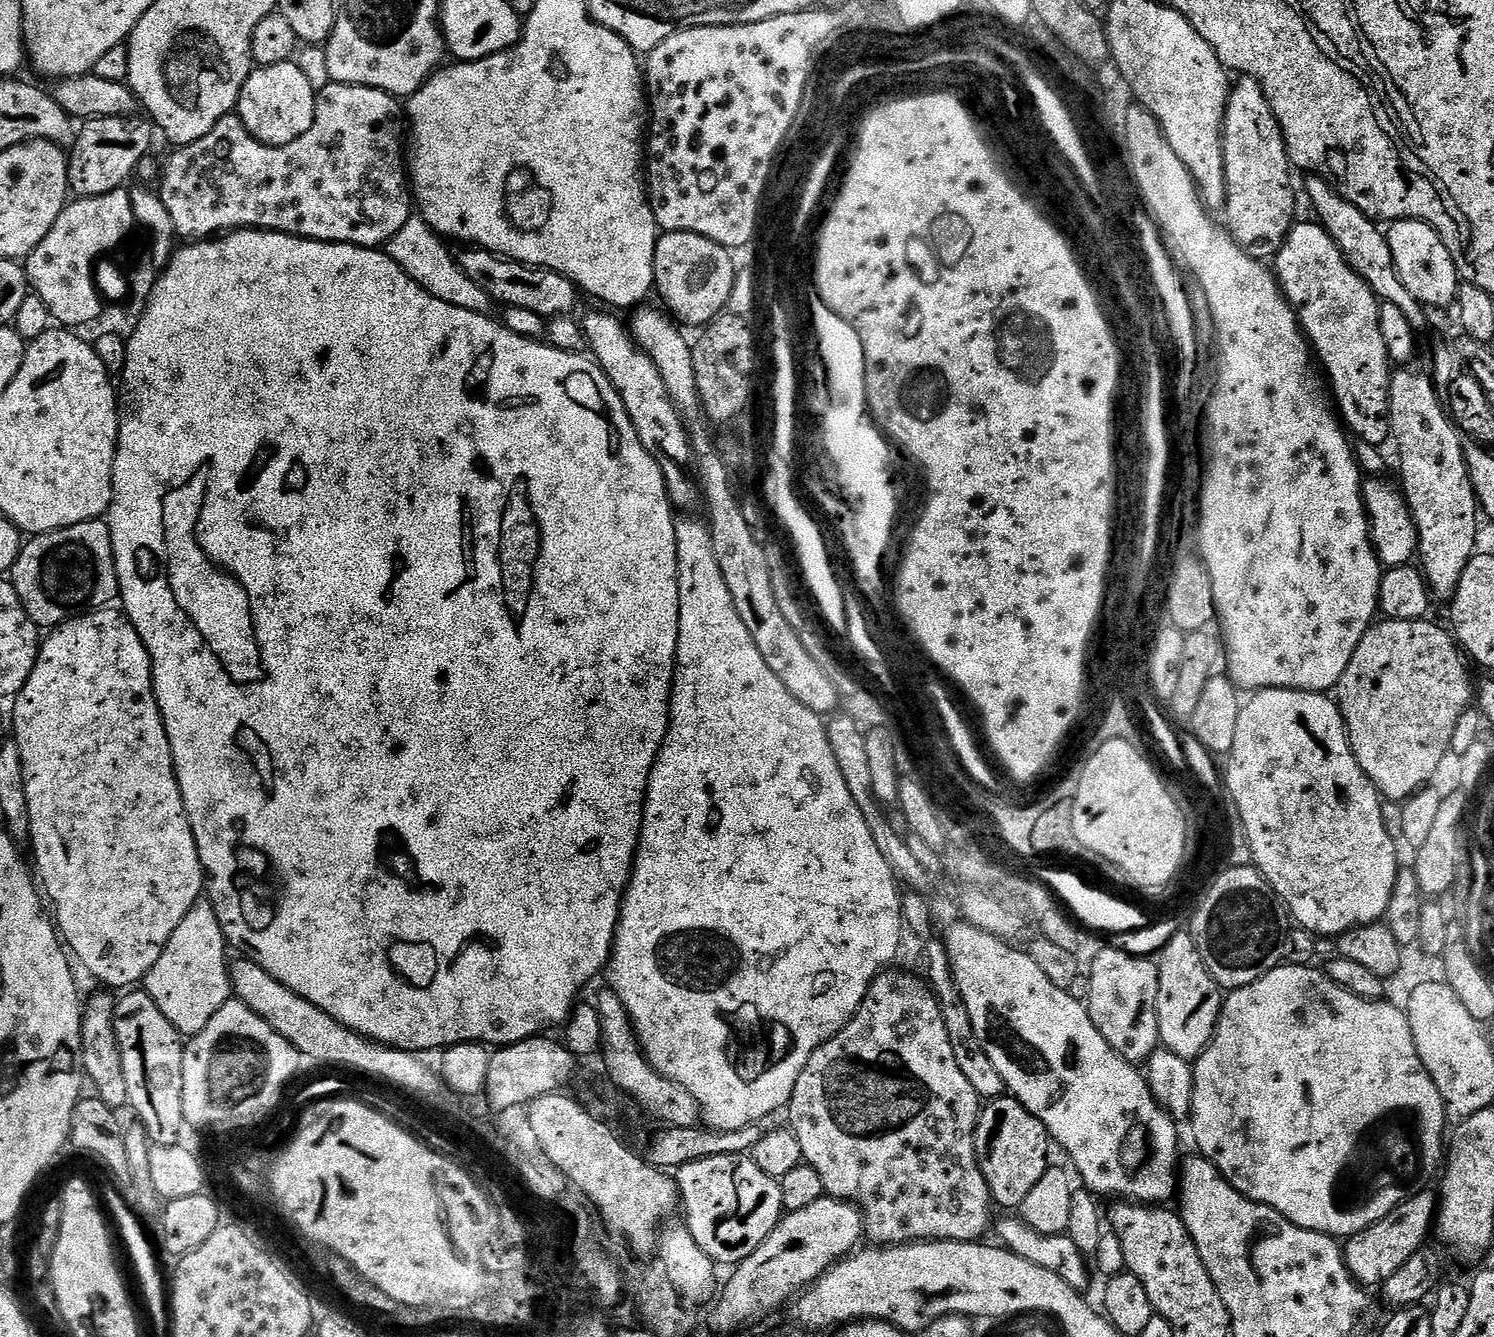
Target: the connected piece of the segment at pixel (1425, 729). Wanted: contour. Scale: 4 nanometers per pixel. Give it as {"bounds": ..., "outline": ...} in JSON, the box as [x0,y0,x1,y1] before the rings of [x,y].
{"bounds":[1334,618,1468,800],"outline":[[[1428,618],[1418,620],[1389,620],[1381,619],[1381,624],[1376,624],[1360,641],[1356,644],[1356,649],[1352,652],[1352,657],[1348,660],[1344,672],[1339,673],[1338,679],[1334,684],[1334,703],[1338,709],[1339,719],[1342,721],[1342,728],[1348,731],[1348,740],[1346,736],[1346,748],[1351,753],[1352,759],[1356,761],[1357,767],[1364,773],[1365,779],[1372,785],[1373,789],[1381,797],[1389,796],[1392,800],[1404,800],[1413,794],[1420,792],[1425,787],[1424,778],[1428,774],[1428,763],[1432,760],[1432,747],[1440,744],[1439,735],[1447,724],[1453,723],[1465,711],[1464,703],[1467,702],[1468,696],[1464,691],[1468,688],[1468,680],[1464,677],[1464,668],[1460,665],[1462,661],[1461,653],[1454,643],[1453,637],[1447,631],[1440,629],[1438,625],[1431,624]]]}

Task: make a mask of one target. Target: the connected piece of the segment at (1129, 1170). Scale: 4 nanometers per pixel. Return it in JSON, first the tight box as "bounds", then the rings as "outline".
{"bounds":[942,922,1176,1206],"outline":[[[955,922],[948,928],[948,933],[942,936],[943,946],[949,956],[949,969],[952,971],[952,980],[956,989],[957,999],[974,1042],[973,1047],[985,1060],[994,1073],[1004,1082],[1005,1089],[1009,1095],[1021,1104],[1036,1119],[1043,1131],[1056,1139],[1056,1144],[1072,1159],[1080,1180],[1085,1184],[1089,1193],[1097,1192],[1100,1196],[1116,1196],[1112,1198],[1123,1198],[1128,1202],[1139,1202],[1145,1206],[1156,1206],[1168,1199],[1174,1192],[1174,1160],[1172,1164],[1172,1139],[1176,1136],[1176,1124],[1167,1116],[1165,1109],[1156,1103],[1151,1092],[1146,1087],[1146,1081],[1139,1071],[1136,1072],[1123,1060],[1121,1053],[1109,1047],[1106,1041],[1098,1034],[1092,1023],[1088,1021],[1085,1009],[1081,1007],[1072,996],[1063,992],[1064,988],[1059,984],[1052,984],[1043,974],[1026,958],[1026,954],[1019,947],[1011,948],[1011,943],[1005,942],[997,936],[991,936],[988,932],[982,932],[973,927],[972,924]]]}

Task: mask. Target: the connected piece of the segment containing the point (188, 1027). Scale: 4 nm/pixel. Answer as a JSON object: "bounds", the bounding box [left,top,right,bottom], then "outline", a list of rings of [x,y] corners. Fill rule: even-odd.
{"bounds":[142,911,232,1034],"outline":[[[185,911],[171,931],[167,933],[158,955],[149,963],[148,970],[142,979],[143,991],[152,1000],[154,1008],[168,1019],[177,1033],[180,1031],[188,1032],[187,1034],[195,1034],[213,1013],[228,1003],[232,996],[226,960],[224,964],[219,950],[216,949],[217,937],[214,935],[213,921],[207,915],[204,917],[202,913],[192,911]]]}

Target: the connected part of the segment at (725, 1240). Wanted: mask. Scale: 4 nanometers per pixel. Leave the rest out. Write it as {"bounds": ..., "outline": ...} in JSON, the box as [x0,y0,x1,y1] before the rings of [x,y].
{"bounds":[674,1156,774,1266],"outline":[[[719,1156],[718,1158],[702,1158],[698,1162],[683,1164],[675,1169],[674,1184],[678,1196],[684,1199],[684,1220],[687,1233],[693,1236],[694,1242],[715,1262],[721,1265],[735,1266],[748,1255],[749,1251],[759,1246],[769,1227],[768,1195],[773,1195],[774,1184],[766,1173],[755,1167],[743,1168],[741,1161],[734,1156]]]}

